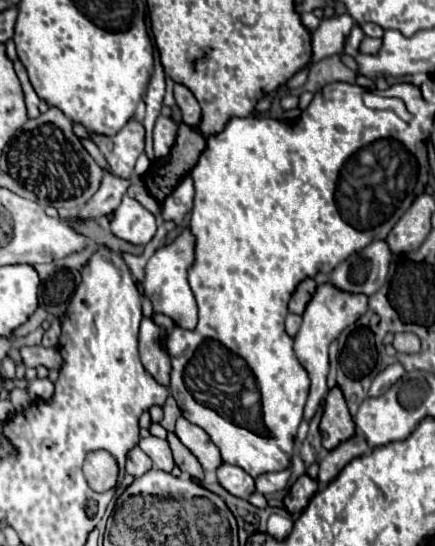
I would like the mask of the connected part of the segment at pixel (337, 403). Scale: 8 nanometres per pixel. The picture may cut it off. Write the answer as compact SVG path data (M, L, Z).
M339 387L331 389L327 395L327 403L323 409L323 419L321 419L321 437L323 437L323 447L331 451L345 439L351 439L357 433L357 427L347 411L343 393Z

